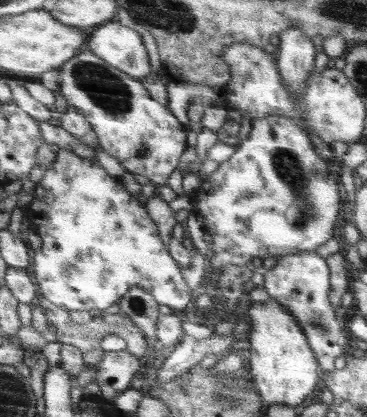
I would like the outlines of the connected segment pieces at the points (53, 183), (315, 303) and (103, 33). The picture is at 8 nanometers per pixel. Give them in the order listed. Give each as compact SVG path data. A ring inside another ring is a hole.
M59 149L57 160L45 169L36 194L34 204L28 206L32 209L29 209L27 217L33 230L42 237L43 247L35 253L31 272L48 300L69 311L104 311L138 286L173 310L193 311L197 291L188 286L183 266L172 256L149 208L128 192L121 178L108 174L99 161L82 158L70 149Z
M316 251L292 253L290 256L278 257L272 269L263 271L264 289L271 299L276 299L292 313L307 335L315 357L319 359L326 375L334 371L334 360L342 356L344 346L350 338L348 330L336 318L334 307L328 300L330 290L330 269L326 259Z
M118 20L100 25L88 42L92 51L134 78L154 72L144 38Z

